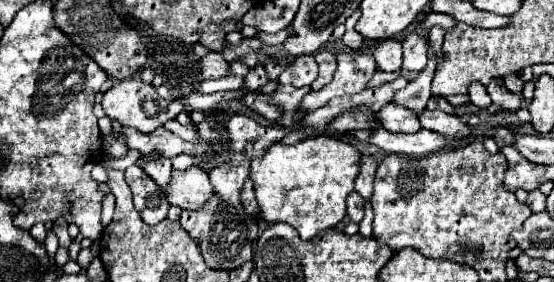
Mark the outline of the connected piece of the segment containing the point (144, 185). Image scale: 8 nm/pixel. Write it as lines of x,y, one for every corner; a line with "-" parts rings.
139,166
127,168
125,180
133,192
135,210
141,214
145,224
153,226
153,224
159,224
161,220
167,218
167,210
171,206
167,202
167,196

